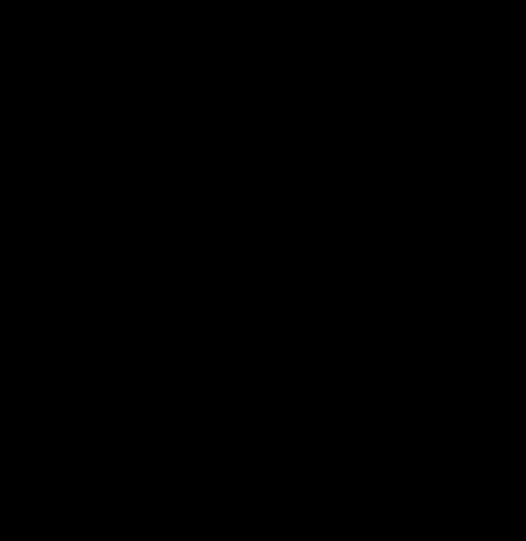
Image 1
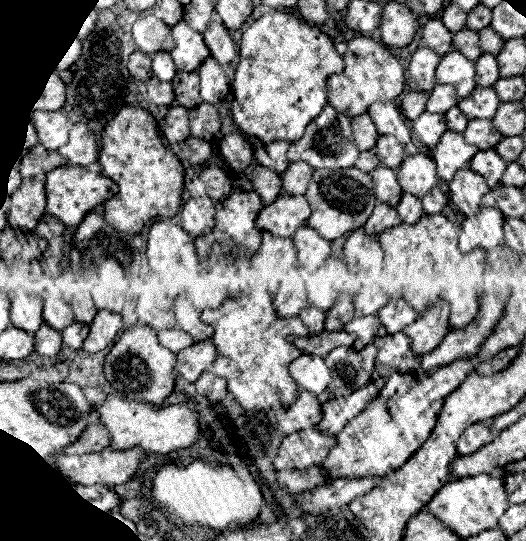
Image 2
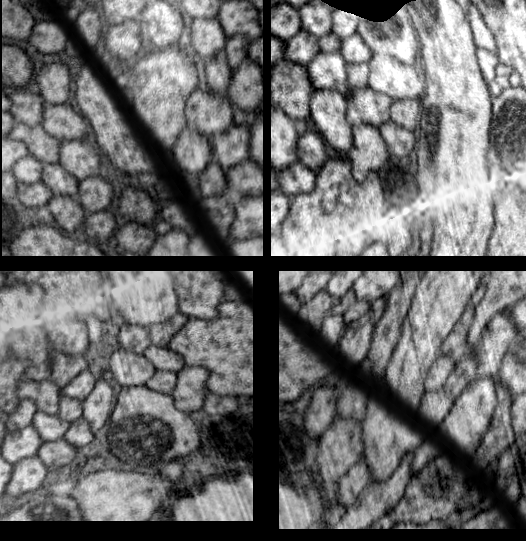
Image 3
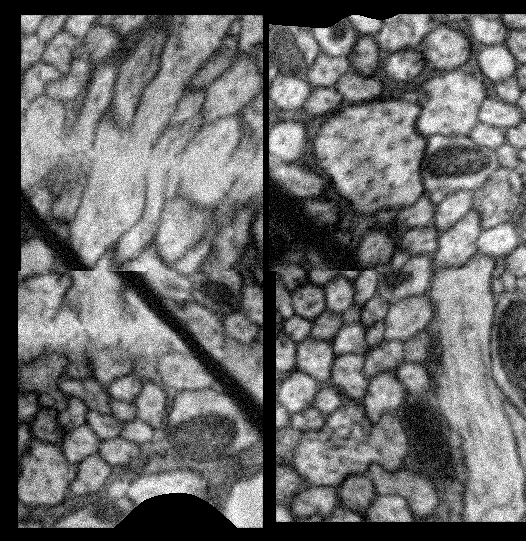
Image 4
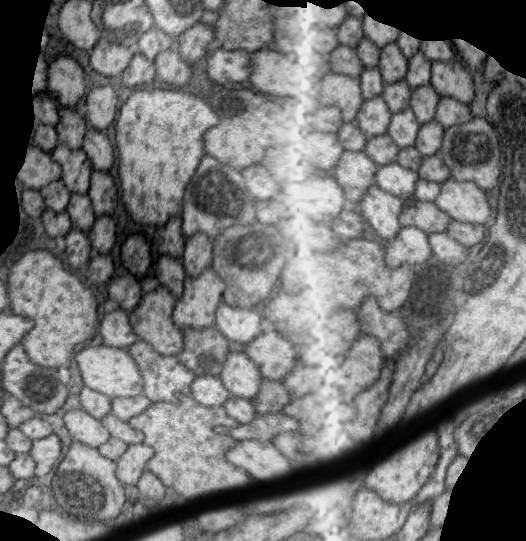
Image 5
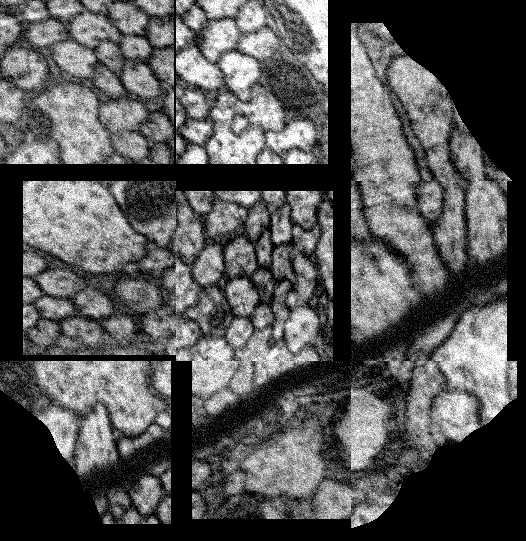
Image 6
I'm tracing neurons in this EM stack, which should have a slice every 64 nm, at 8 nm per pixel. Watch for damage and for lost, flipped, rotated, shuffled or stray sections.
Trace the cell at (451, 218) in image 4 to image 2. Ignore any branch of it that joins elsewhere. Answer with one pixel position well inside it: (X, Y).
(297, 177)

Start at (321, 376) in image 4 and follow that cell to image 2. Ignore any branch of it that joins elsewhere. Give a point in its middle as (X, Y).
(452, 152)

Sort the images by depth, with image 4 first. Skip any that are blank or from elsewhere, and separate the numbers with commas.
4, 3, 6, 5, 2

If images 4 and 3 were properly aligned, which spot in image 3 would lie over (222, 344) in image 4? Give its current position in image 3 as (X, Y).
(220, 307)

